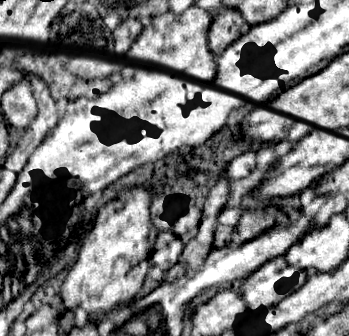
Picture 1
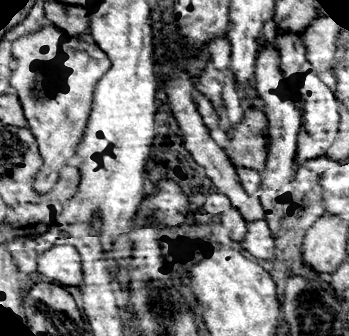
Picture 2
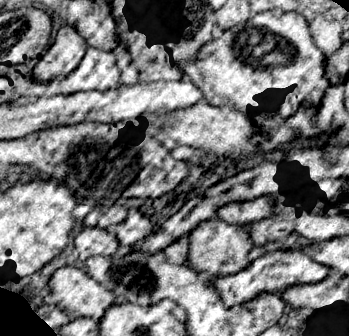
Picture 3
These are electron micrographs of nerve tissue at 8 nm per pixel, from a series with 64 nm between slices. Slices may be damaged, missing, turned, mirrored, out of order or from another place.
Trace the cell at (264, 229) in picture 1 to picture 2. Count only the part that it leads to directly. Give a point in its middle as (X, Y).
(249, 149)

